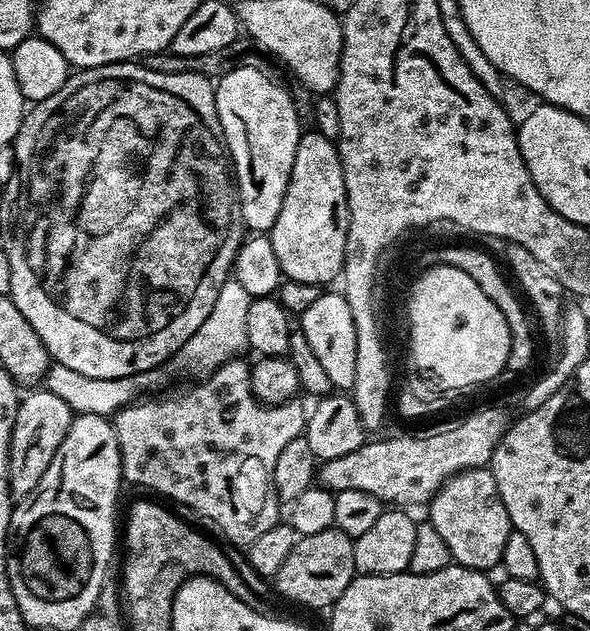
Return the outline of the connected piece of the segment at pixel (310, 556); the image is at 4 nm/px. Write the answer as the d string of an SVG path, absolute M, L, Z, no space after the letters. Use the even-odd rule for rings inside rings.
M334 528L317 532L313 536L300 537L293 552L289 552L285 559L285 564L281 564L281 572L277 572L273 580L273 586L279 589L278 597L288 598L299 606L334 606L357 576L353 560L354 547L349 535Z

